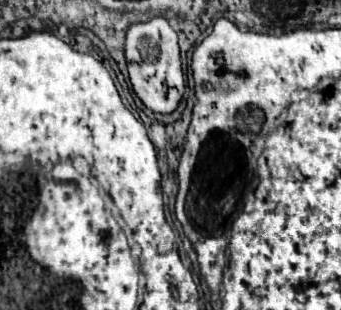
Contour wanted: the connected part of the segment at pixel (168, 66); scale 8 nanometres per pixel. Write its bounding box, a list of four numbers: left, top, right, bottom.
[125,16,185,114]

